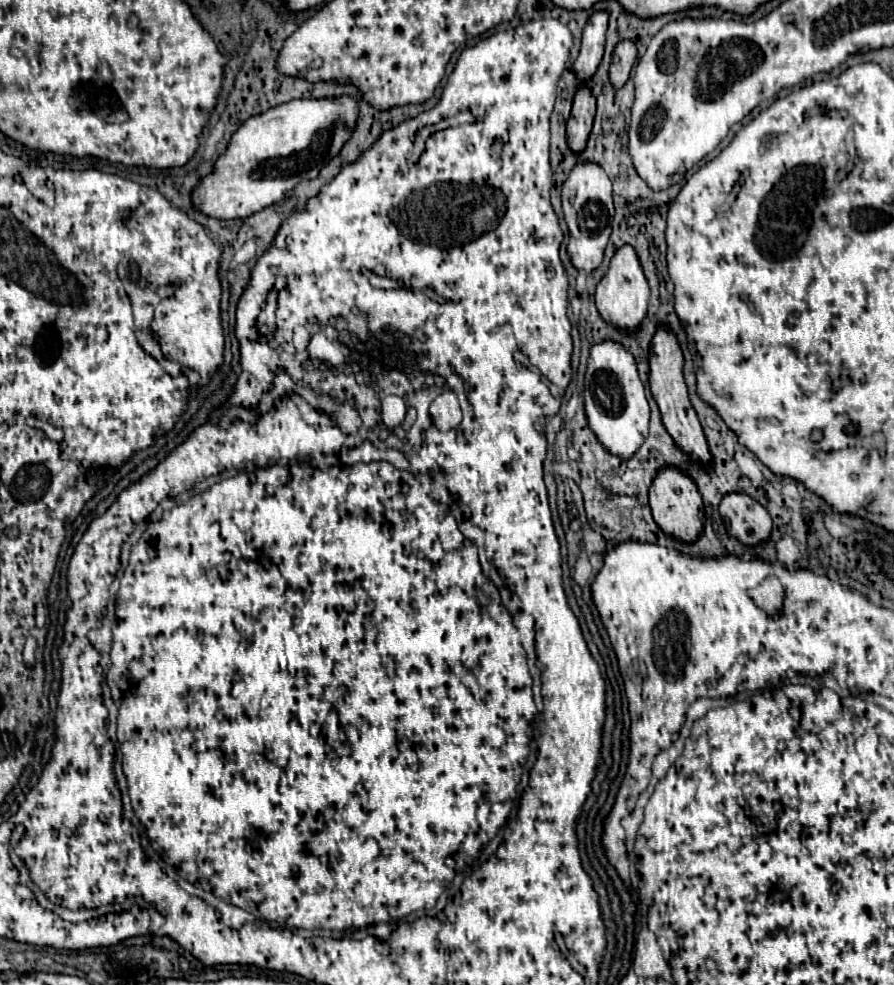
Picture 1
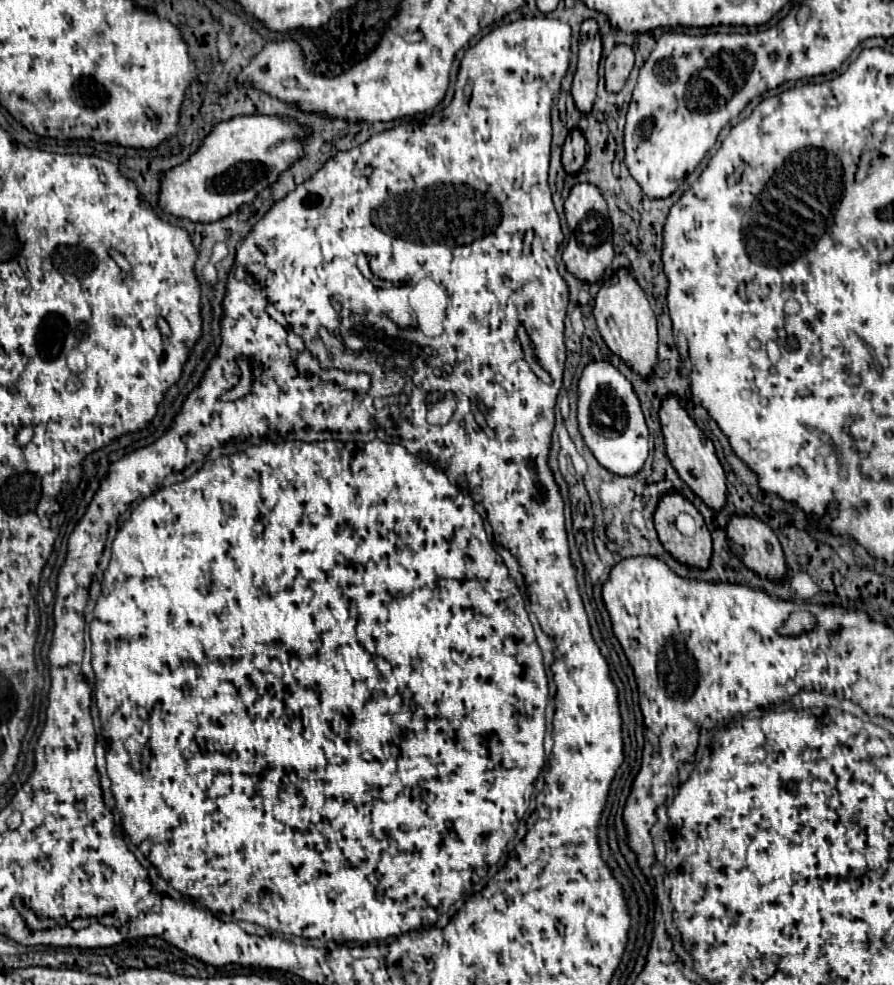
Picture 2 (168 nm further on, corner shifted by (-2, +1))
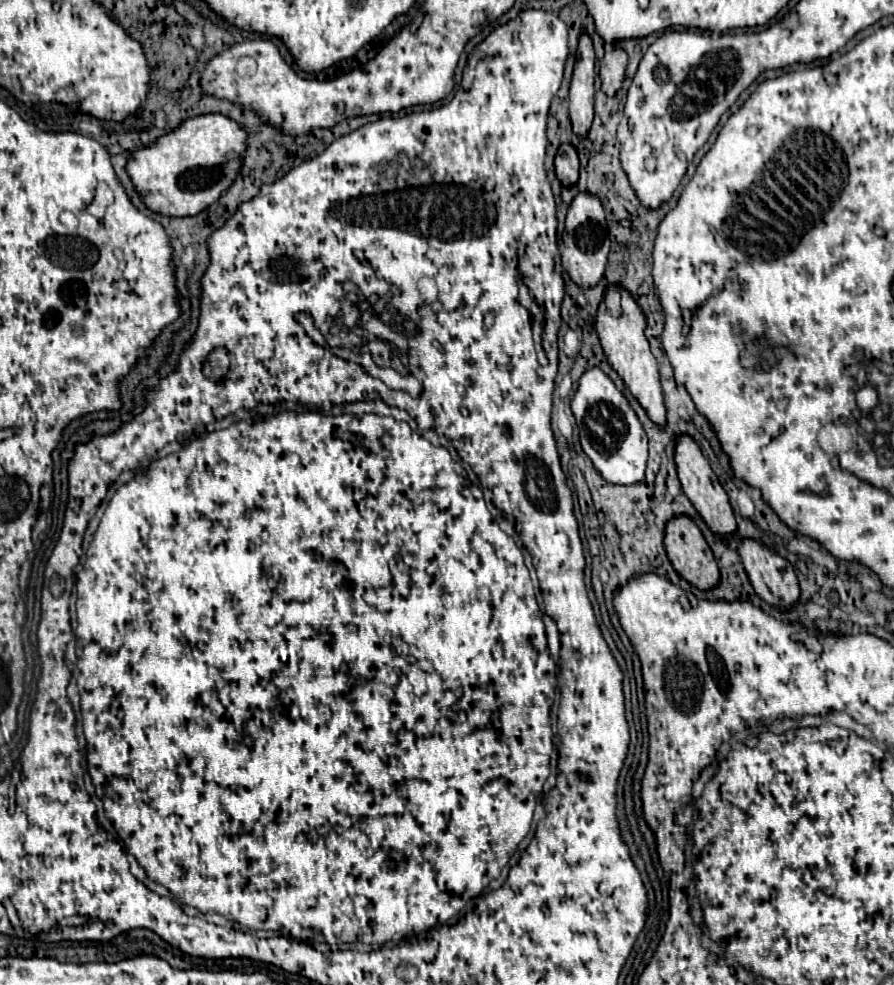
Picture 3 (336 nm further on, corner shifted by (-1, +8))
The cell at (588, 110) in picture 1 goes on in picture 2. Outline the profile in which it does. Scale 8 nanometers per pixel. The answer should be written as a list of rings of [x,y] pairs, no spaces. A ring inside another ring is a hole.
[[[571,129],[565,145],[563,145],[563,165],[567,173],[579,173],[587,157],[587,141],[581,129]]]

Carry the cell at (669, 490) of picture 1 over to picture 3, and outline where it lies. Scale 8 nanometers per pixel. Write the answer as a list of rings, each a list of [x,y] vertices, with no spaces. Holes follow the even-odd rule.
[[[672,518],[672,522],[668,522],[664,546],[666,546],[668,558],[674,566],[674,570],[680,574],[680,578],[690,582],[698,590],[710,590],[710,588],[718,586],[718,582],[720,582],[718,564],[712,556],[712,550],[706,544],[702,532],[698,530],[698,526],[690,518]]]

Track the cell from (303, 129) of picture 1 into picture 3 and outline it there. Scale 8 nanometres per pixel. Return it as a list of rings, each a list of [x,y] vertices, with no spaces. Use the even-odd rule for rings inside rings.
[[[222,114],[186,118],[172,132],[130,152],[126,172],[148,210],[162,216],[196,216],[208,208],[240,172],[246,132]]]

